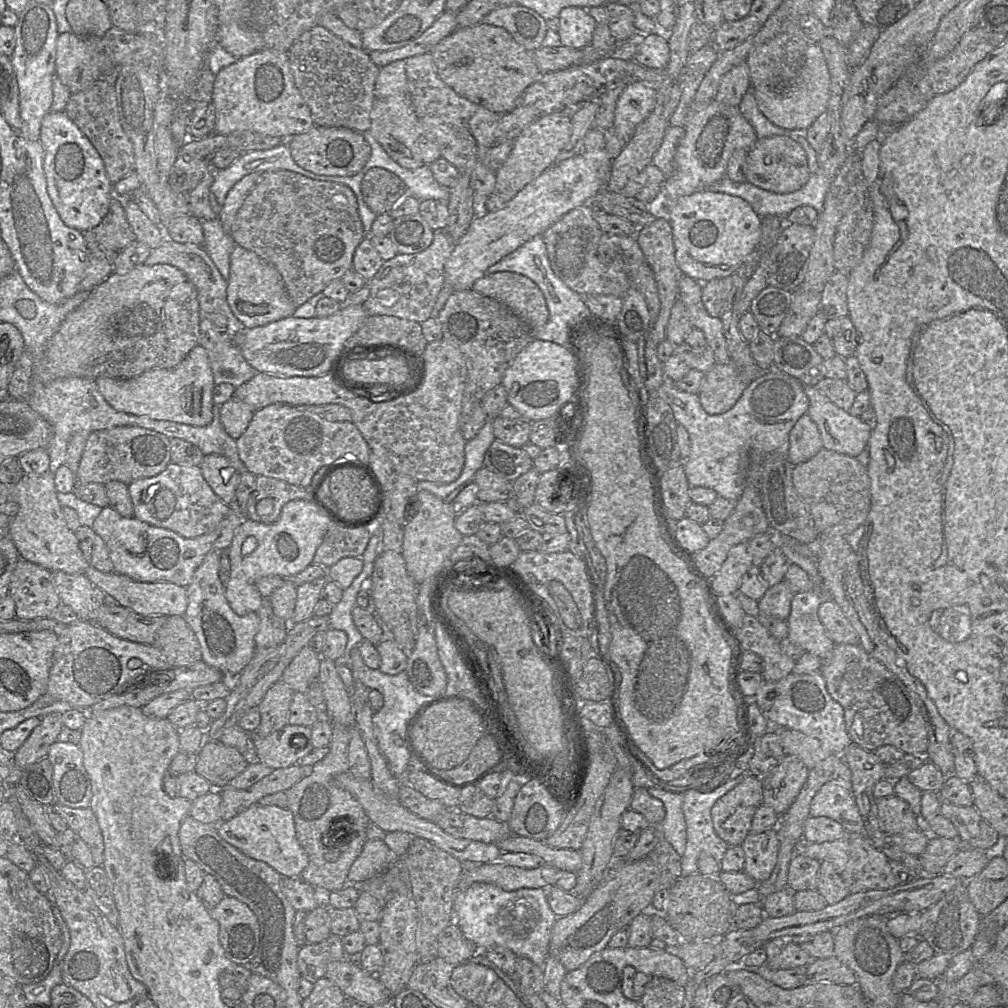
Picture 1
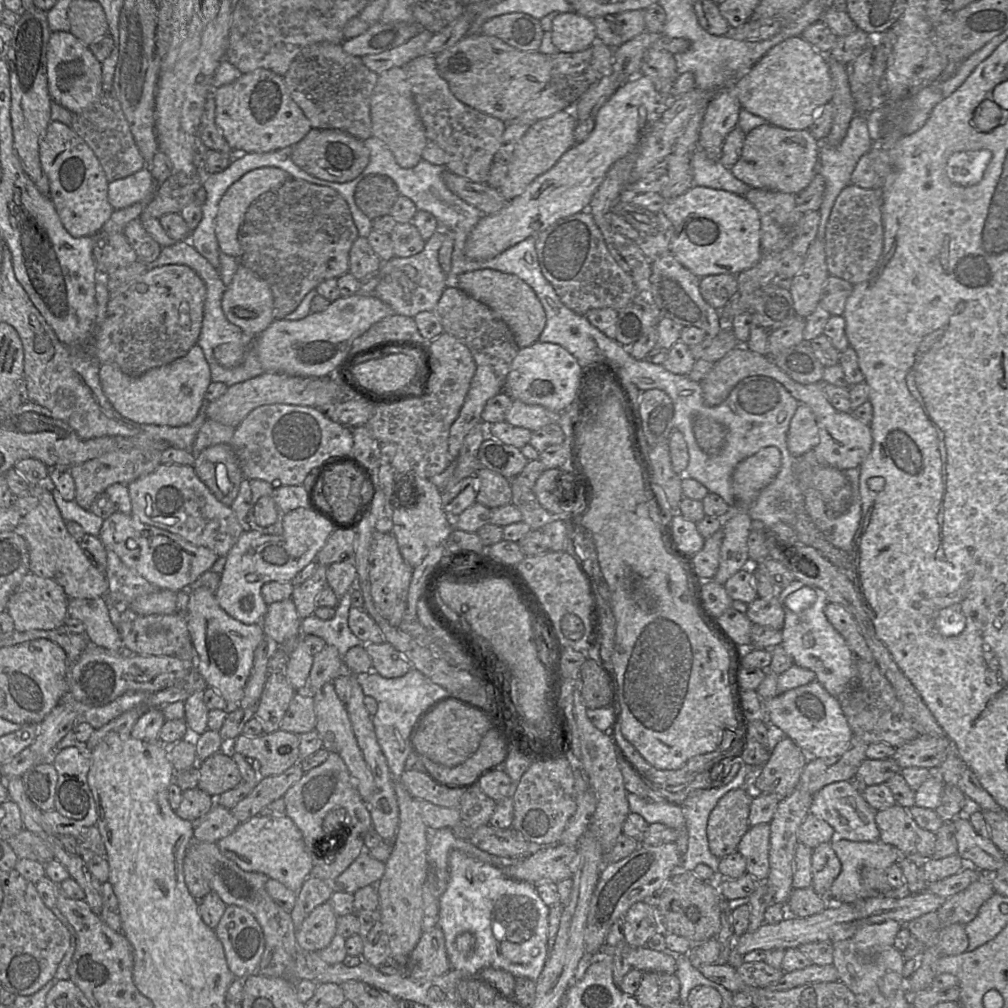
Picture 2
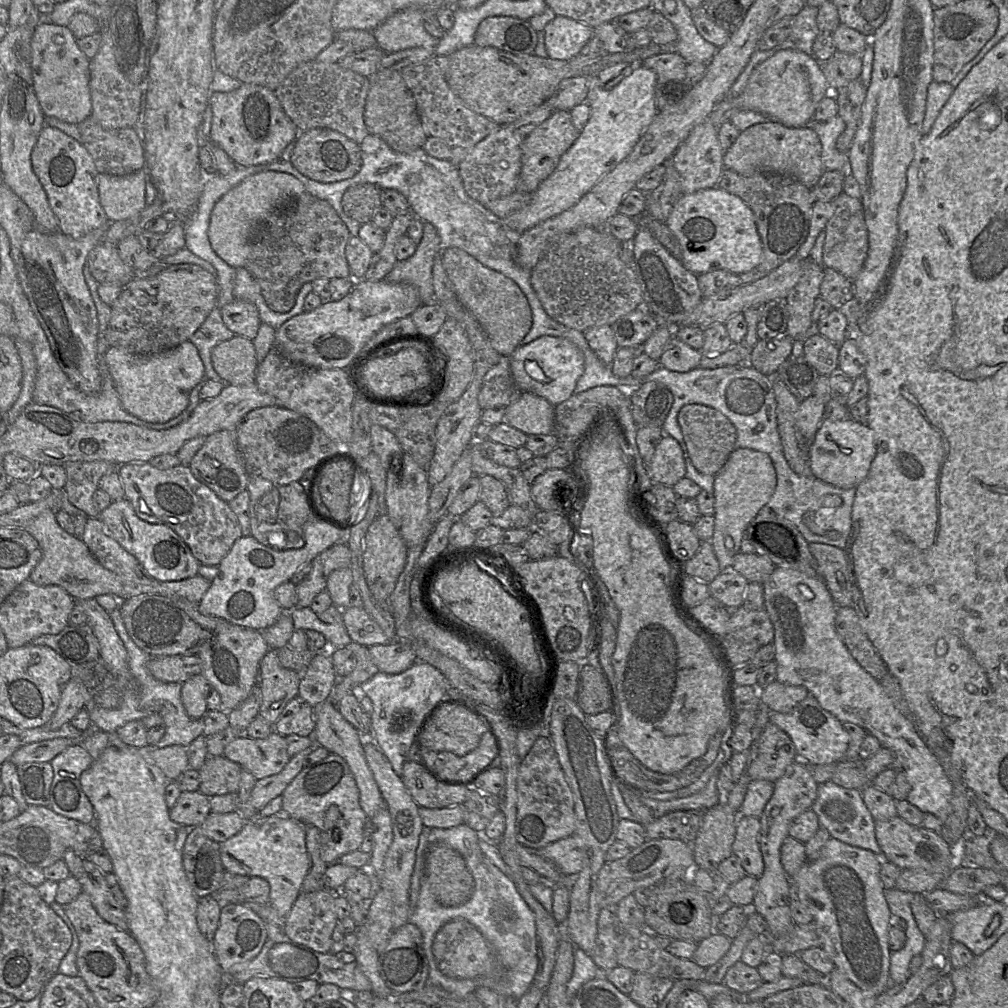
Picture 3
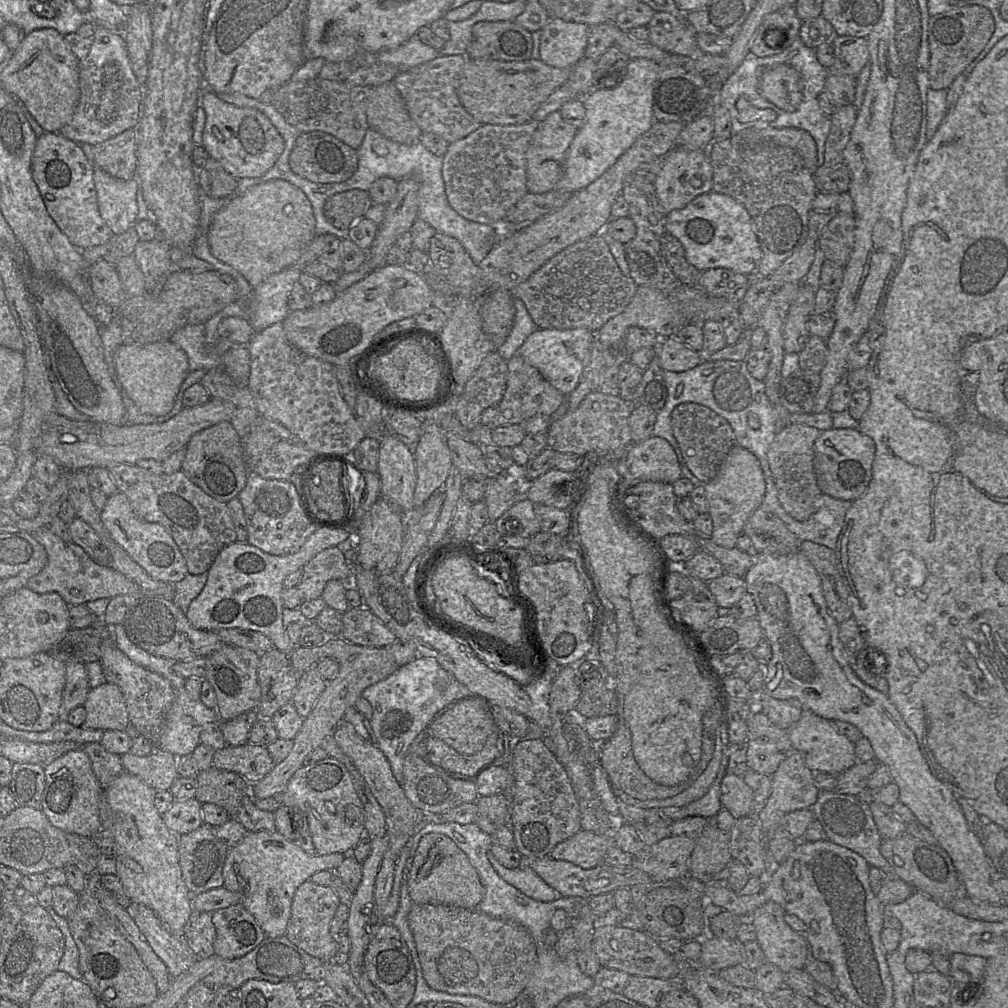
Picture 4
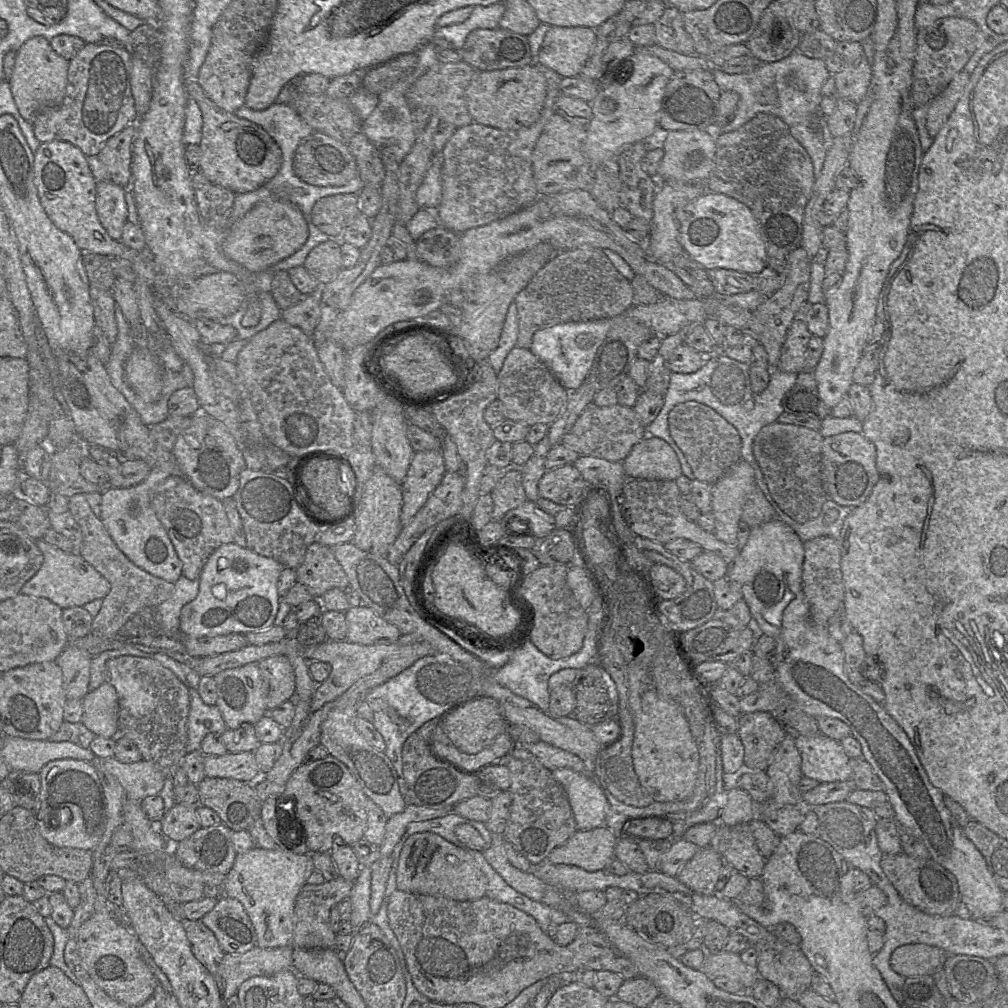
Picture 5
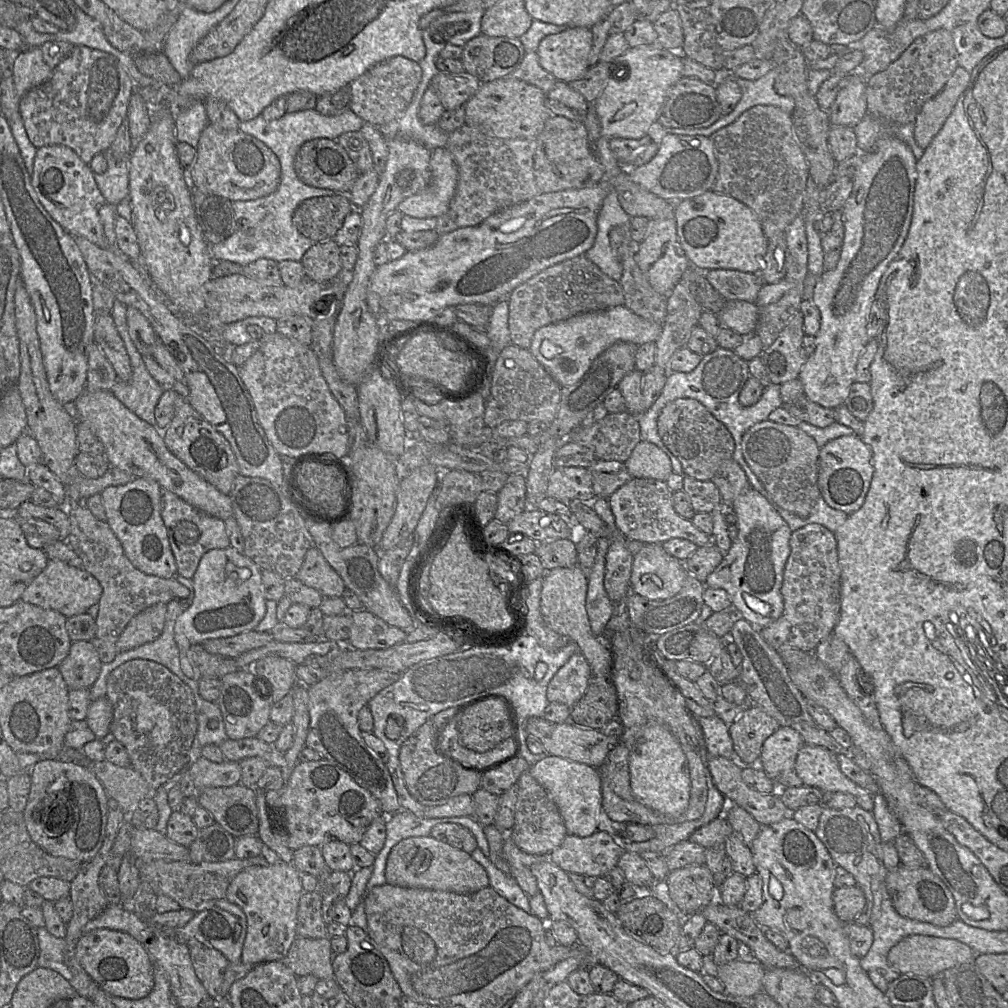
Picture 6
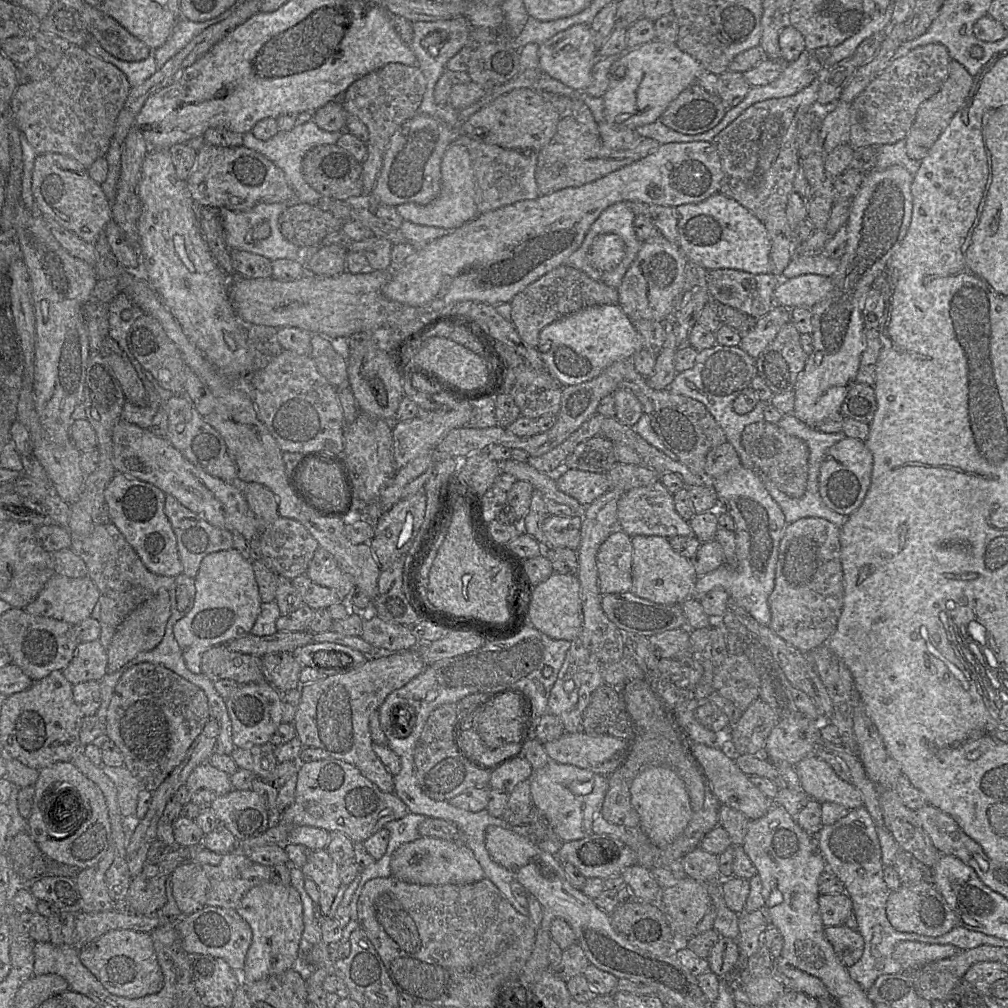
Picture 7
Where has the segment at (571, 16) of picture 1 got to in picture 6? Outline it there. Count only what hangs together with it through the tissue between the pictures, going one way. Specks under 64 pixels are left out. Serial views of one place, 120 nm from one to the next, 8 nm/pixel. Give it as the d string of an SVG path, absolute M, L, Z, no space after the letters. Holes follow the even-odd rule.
M571 28L545 37L538 46L537 55L542 68L557 81L570 83L583 78L590 68L592 46L590 28Z

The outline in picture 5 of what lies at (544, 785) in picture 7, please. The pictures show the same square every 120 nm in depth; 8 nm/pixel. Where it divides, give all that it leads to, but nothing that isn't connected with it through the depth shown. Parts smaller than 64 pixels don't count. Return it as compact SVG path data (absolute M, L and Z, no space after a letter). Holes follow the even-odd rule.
M559 768L552 771L552 776L567 794L577 830L592 830L605 824L606 798L590 774Z

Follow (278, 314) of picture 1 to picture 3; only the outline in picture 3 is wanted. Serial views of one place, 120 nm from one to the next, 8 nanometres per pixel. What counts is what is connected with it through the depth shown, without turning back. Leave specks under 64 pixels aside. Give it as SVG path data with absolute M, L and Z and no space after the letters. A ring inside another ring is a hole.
M234 299L220 309L222 320L229 330L236 335L250 340L257 335L261 324L256 306L248 301Z

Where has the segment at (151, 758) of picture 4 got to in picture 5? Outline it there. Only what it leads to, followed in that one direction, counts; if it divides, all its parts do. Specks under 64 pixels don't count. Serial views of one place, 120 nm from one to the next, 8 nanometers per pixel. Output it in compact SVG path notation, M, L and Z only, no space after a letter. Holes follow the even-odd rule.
M114 757L98 760L107 772L117 778L130 800L141 801L158 795L167 777L166 771L158 764L143 759L134 763L122 763Z

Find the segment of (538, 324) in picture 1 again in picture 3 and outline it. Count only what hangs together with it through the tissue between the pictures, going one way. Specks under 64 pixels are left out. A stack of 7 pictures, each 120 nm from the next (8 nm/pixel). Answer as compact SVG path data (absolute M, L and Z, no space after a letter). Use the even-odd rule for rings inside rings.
M460 248L442 249L440 257L456 298L478 320L491 346L502 356L512 355L532 326L531 308L520 287Z

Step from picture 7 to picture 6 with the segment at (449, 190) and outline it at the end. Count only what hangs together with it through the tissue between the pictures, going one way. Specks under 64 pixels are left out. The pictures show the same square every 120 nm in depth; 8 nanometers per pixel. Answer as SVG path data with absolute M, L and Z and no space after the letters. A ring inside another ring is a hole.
M446 147L431 153L430 180L426 188L403 200L397 207L413 218L437 218L449 209L458 183L459 171Z

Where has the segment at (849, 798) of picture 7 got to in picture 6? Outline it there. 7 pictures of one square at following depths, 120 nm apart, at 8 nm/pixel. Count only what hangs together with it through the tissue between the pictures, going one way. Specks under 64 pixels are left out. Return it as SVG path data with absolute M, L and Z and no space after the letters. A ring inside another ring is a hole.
M804 744L797 754L794 771L804 786L818 788L826 794L851 794L857 800L857 806L872 813L872 794L841 772L835 752L824 747Z

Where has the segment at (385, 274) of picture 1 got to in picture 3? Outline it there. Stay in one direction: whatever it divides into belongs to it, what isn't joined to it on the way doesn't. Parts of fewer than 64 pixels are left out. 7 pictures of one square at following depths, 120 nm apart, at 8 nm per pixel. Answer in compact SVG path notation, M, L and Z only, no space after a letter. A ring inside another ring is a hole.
M429 222L423 224L423 236L415 253L406 260L396 261L383 280L392 283L414 285L423 304L434 301L432 269L435 258L440 255L441 239L436 228Z

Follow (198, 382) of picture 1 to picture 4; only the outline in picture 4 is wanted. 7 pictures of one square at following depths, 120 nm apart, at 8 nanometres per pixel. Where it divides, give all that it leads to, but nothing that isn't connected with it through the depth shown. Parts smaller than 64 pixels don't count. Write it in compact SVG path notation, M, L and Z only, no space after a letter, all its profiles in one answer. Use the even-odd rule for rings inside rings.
M170 340L122 344L115 353L115 366L123 397L128 397L142 412L153 416L164 416L171 411L180 386L190 371L187 354Z

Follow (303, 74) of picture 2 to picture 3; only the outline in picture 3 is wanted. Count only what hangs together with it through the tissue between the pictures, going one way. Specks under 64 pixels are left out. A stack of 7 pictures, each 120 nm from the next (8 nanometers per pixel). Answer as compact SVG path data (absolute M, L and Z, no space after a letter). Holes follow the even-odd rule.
M316 60L294 69L274 91L285 114L300 132L314 128L328 128L341 133L360 145L369 135L364 122L366 97L370 78L335 63Z

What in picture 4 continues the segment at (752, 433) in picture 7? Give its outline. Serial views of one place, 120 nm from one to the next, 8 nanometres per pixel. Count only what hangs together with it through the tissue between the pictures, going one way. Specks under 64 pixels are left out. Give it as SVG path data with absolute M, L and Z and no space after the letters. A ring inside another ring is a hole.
M789 424L776 433L767 453L779 502L791 517L800 522L806 521L814 513L814 501L822 493L813 465L814 443L820 432L812 426Z

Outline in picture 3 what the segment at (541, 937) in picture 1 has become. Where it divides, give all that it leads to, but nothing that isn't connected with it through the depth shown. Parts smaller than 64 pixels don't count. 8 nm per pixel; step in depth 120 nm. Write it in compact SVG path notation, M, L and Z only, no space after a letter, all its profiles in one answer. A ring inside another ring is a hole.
M465 823L448 829L432 828L429 830L429 846L445 845L463 857L474 879L474 891L470 899L462 905L443 906L435 899L423 876L419 897L408 923L417 926L423 936L423 949L429 964L427 984L441 987L460 997L473 993L478 987L486 987L504 997L511 996L519 1000L529 990L538 968L536 920L534 913L517 891L513 881L482 852L481 836L482 833L476 832ZM456 918L465 919L473 924L494 949L499 961L506 969L506 974L501 980L487 977L453 979L445 976L439 970L432 953L433 940L437 931L445 923Z

